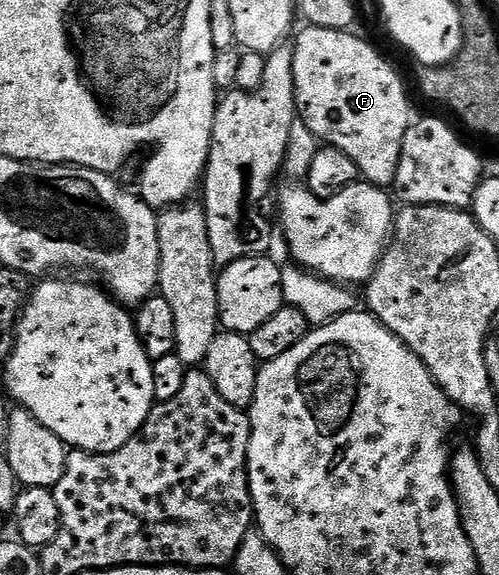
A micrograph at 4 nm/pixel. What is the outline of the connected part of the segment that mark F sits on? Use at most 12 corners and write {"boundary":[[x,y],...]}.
{"boundary":[[302,27],[297,115],[370,184],[411,123],[397,72],[352,31]]}

